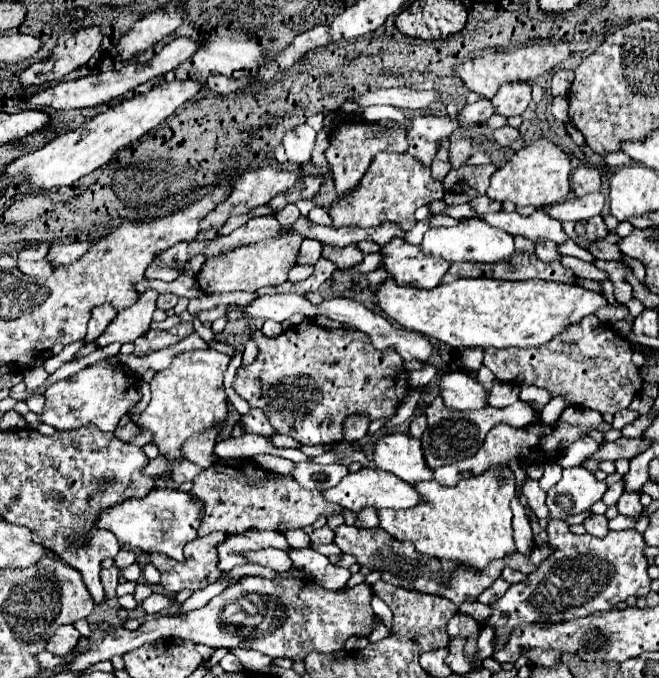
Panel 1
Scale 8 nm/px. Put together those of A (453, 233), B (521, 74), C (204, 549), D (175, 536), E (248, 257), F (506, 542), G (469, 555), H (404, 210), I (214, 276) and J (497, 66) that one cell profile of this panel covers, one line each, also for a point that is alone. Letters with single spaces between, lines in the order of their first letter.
A
B J
C
D
E I
F G
H

